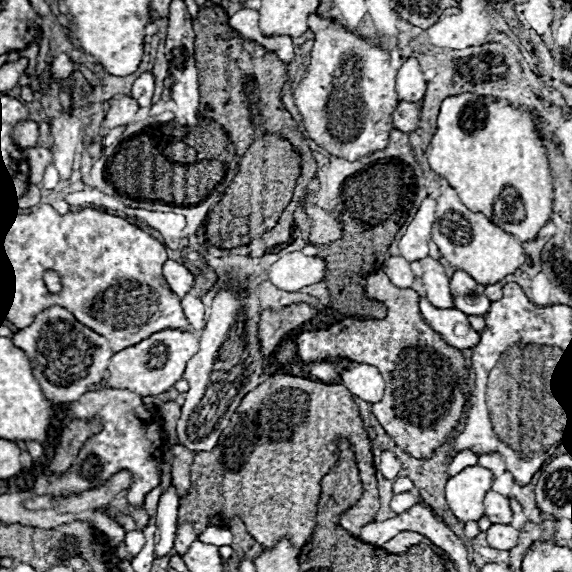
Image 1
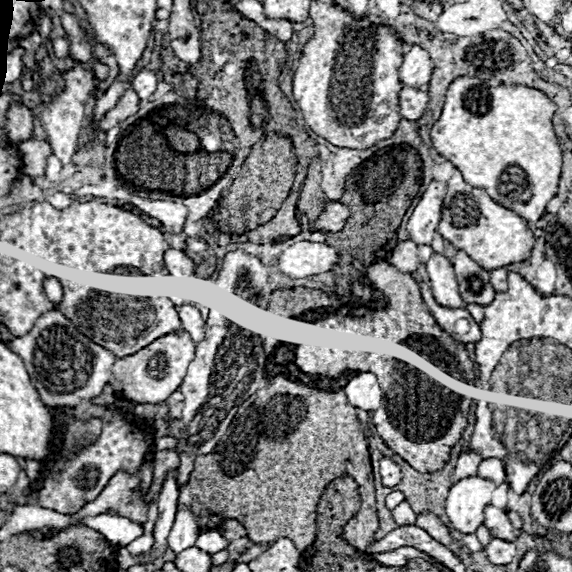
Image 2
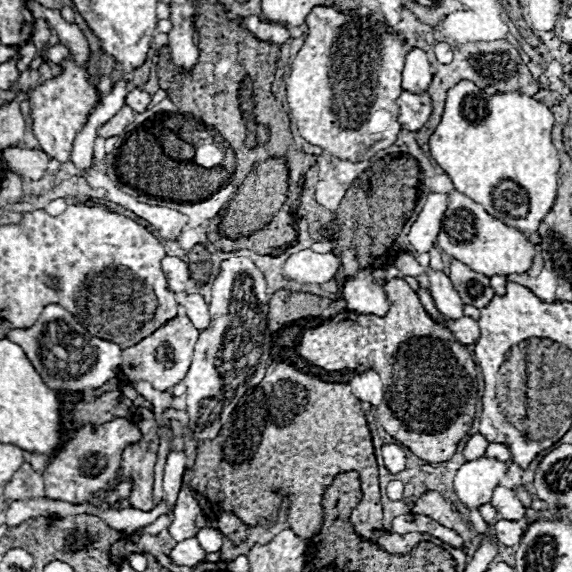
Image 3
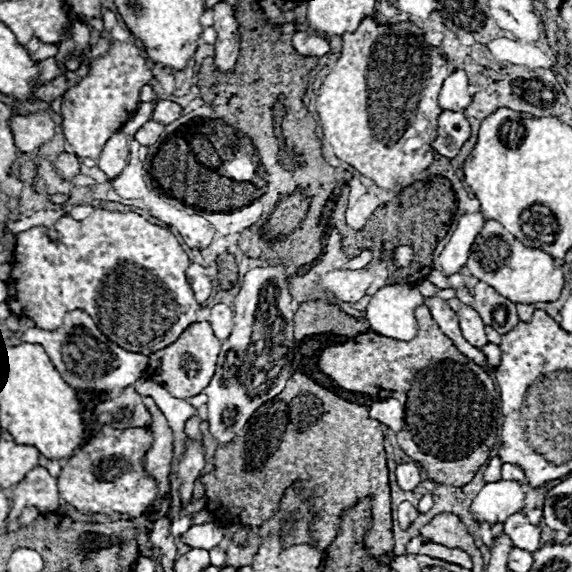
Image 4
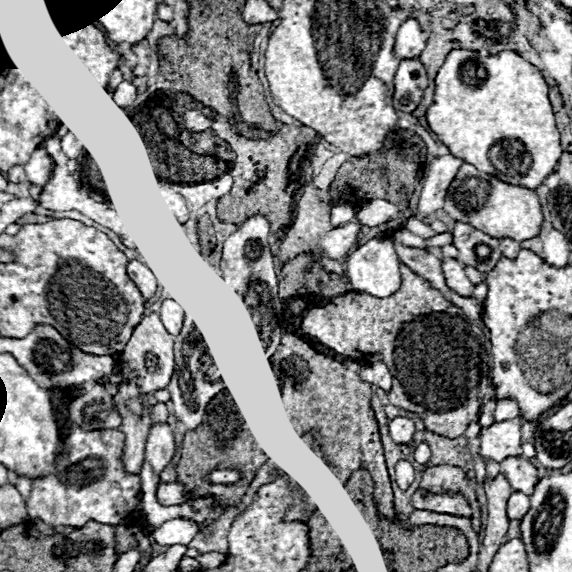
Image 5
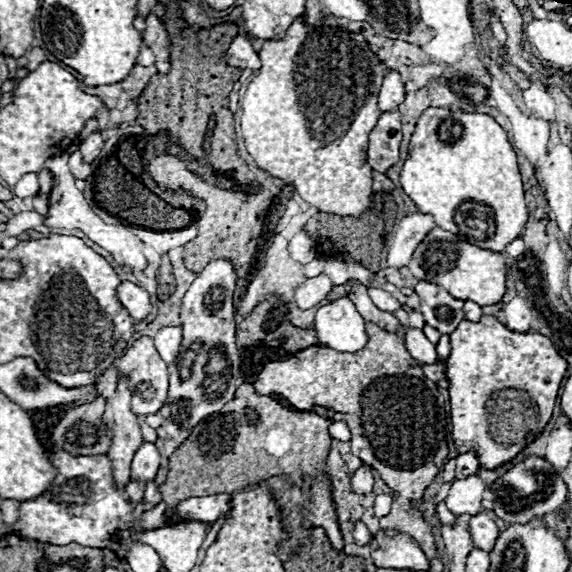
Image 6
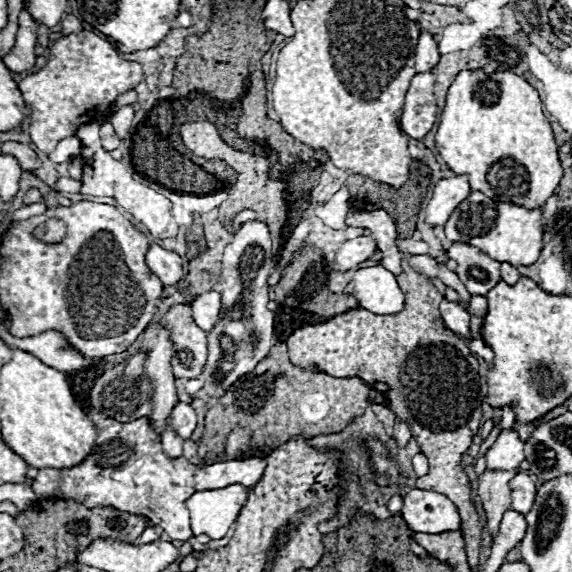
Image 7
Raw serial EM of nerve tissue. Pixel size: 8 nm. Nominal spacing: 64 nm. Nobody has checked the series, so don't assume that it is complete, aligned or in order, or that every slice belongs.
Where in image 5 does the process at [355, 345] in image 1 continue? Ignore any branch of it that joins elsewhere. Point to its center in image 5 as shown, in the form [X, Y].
[438, 360]

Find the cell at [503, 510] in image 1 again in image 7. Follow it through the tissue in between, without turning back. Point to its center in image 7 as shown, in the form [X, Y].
[524, 491]

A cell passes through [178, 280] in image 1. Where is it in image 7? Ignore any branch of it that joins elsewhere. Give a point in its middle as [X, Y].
[168, 266]

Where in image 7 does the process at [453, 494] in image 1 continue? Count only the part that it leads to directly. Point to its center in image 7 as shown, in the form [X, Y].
[508, 452]

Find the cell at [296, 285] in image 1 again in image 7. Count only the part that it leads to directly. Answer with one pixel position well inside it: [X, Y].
[356, 252]

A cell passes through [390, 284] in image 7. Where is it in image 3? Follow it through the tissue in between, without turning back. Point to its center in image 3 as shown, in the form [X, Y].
[365, 291]

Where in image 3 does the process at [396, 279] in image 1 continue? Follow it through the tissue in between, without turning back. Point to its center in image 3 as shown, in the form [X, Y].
[406, 263]

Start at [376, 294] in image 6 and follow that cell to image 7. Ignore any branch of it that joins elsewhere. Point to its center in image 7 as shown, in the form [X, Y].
[427, 265]

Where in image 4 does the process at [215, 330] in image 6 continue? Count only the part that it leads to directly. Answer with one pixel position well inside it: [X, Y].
[255, 363]

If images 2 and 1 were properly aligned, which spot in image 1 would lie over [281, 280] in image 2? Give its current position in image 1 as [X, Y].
[278, 290]

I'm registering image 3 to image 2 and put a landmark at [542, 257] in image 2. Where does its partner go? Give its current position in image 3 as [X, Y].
[539, 270]

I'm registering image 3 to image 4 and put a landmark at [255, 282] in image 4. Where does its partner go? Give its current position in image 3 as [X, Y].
[230, 268]

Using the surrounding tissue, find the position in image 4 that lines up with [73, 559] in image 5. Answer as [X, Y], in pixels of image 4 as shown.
[99, 549]

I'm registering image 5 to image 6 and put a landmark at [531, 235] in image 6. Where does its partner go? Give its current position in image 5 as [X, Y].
[566, 165]

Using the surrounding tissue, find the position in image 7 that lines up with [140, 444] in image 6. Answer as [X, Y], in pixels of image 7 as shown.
[175, 410]

